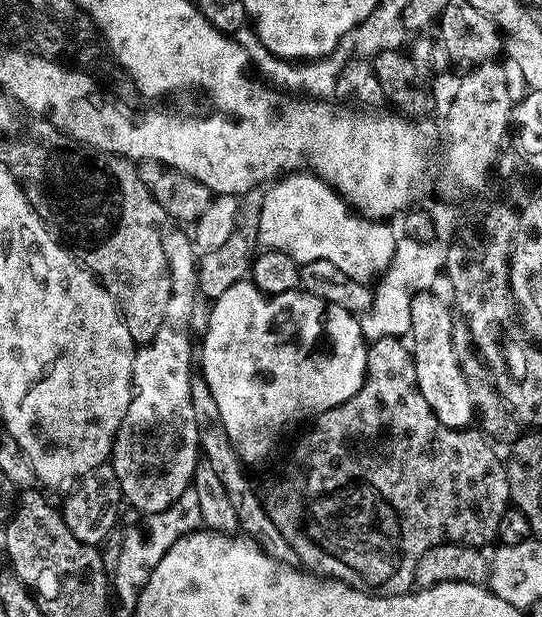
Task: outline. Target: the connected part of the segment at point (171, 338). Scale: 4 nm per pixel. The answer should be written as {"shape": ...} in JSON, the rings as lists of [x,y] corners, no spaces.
{"shape":[[[165,231],[163,251],[167,253],[171,273],[171,301],[159,333],[149,343],[142,343],[133,353],[133,400],[123,413],[123,421],[113,438],[111,466],[121,486],[121,497],[137,510],[138,516],[160,513],[179,500],[183,491],[193,486],[193,474],[199,462],[201,442],[195,429],[195,408],[191,405],[191,381],[195,378],[195,339],[191,334],[193,306],[199,302],[197,265],[199,252],[190,236],[181,231]]]}

